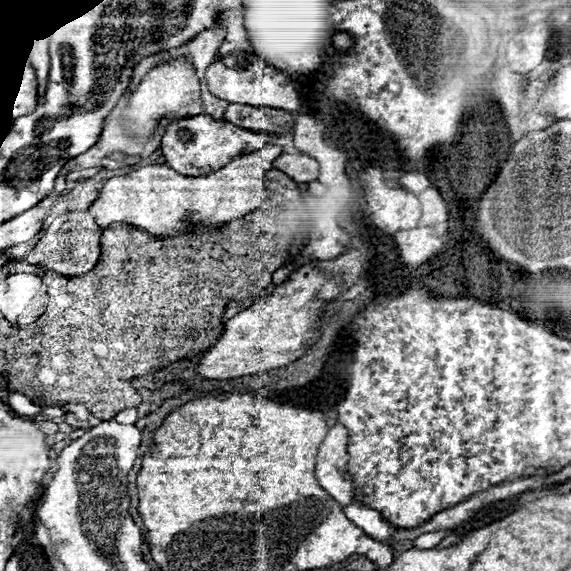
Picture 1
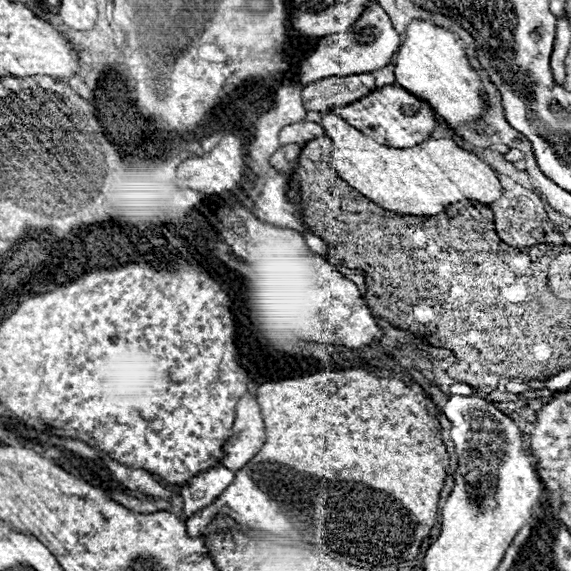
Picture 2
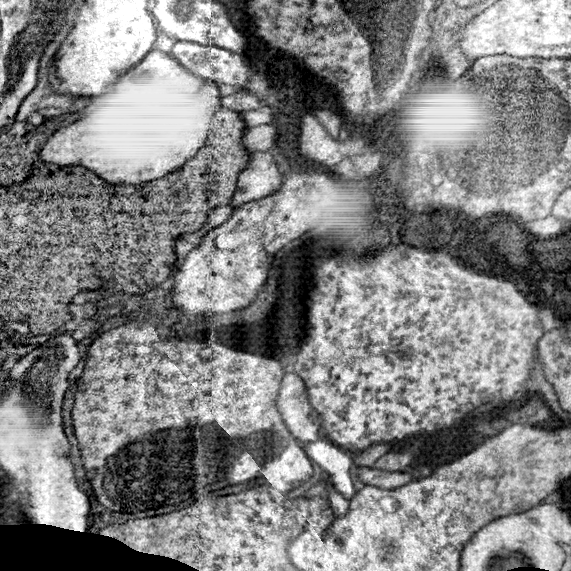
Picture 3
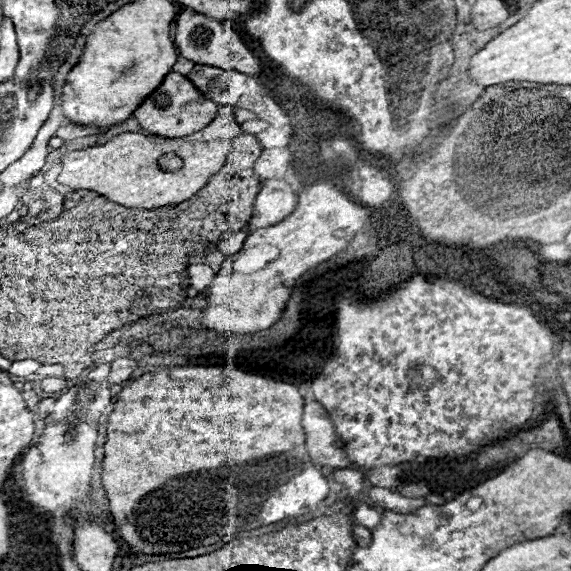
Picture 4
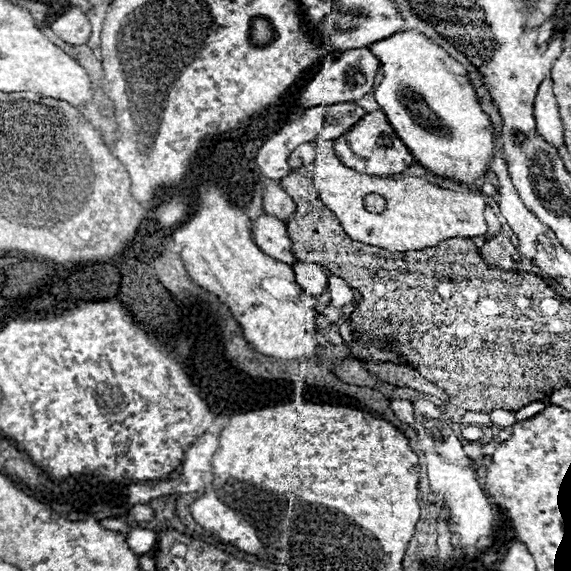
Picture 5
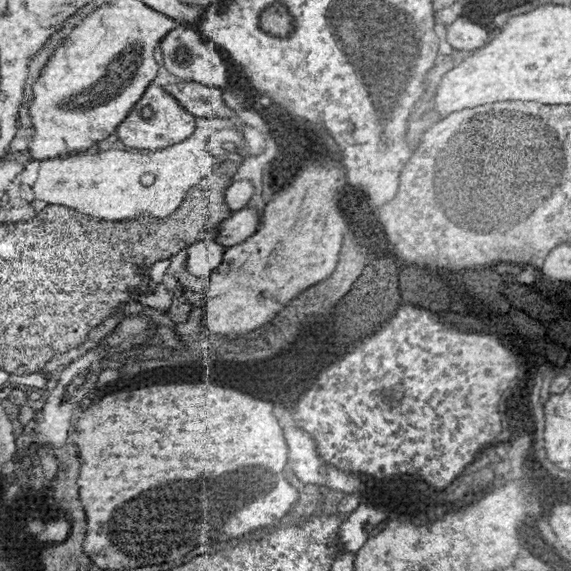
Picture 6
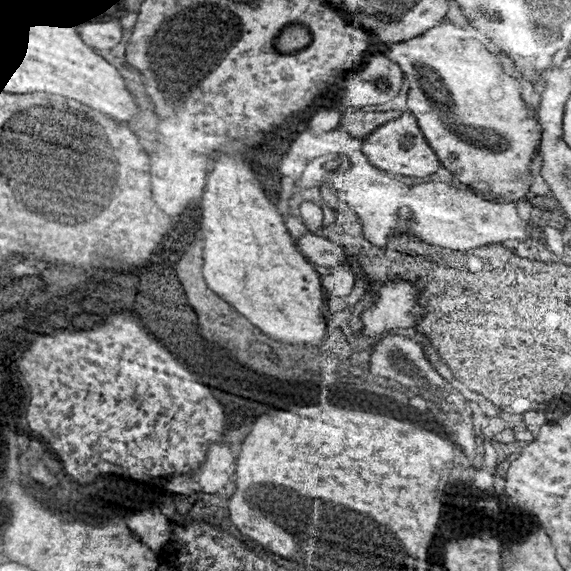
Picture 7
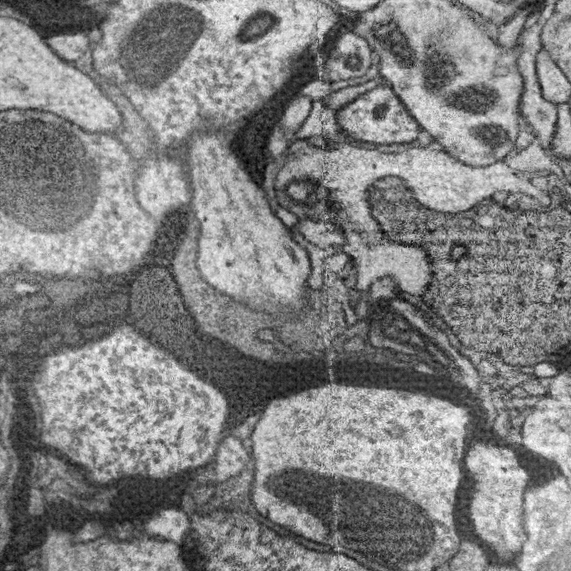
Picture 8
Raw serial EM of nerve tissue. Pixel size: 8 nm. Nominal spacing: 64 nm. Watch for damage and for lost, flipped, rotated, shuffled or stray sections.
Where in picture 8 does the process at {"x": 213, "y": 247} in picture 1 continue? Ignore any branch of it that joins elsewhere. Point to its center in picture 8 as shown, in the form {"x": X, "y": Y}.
{"x": 532, "y": 286}

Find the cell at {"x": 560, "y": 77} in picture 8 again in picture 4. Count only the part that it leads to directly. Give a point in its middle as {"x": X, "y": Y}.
{"x": 3, "y": 69}

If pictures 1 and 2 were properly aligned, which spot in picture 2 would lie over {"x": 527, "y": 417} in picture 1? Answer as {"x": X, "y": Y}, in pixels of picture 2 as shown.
{"x": 58, "y": 374}

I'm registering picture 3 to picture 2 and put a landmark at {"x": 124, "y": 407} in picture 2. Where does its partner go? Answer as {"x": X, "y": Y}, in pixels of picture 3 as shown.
{"x": 412, "y": 383}

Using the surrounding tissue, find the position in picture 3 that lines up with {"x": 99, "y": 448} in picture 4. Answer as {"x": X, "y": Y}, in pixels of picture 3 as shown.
{"x": 67, "y": 406}

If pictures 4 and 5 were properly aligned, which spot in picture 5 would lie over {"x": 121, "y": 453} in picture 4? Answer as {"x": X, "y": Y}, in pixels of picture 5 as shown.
{"x": 399, "y": 495}

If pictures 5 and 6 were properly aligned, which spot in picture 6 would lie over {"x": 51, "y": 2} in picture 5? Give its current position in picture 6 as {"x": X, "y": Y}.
{"x": 492, "y": 9}

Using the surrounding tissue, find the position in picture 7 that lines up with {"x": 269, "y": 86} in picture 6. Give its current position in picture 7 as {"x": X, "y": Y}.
{"x": 290, "y": 103}

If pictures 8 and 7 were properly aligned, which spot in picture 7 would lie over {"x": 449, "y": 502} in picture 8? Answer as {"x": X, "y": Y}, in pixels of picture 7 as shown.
{"x": 426, "y": 536}

